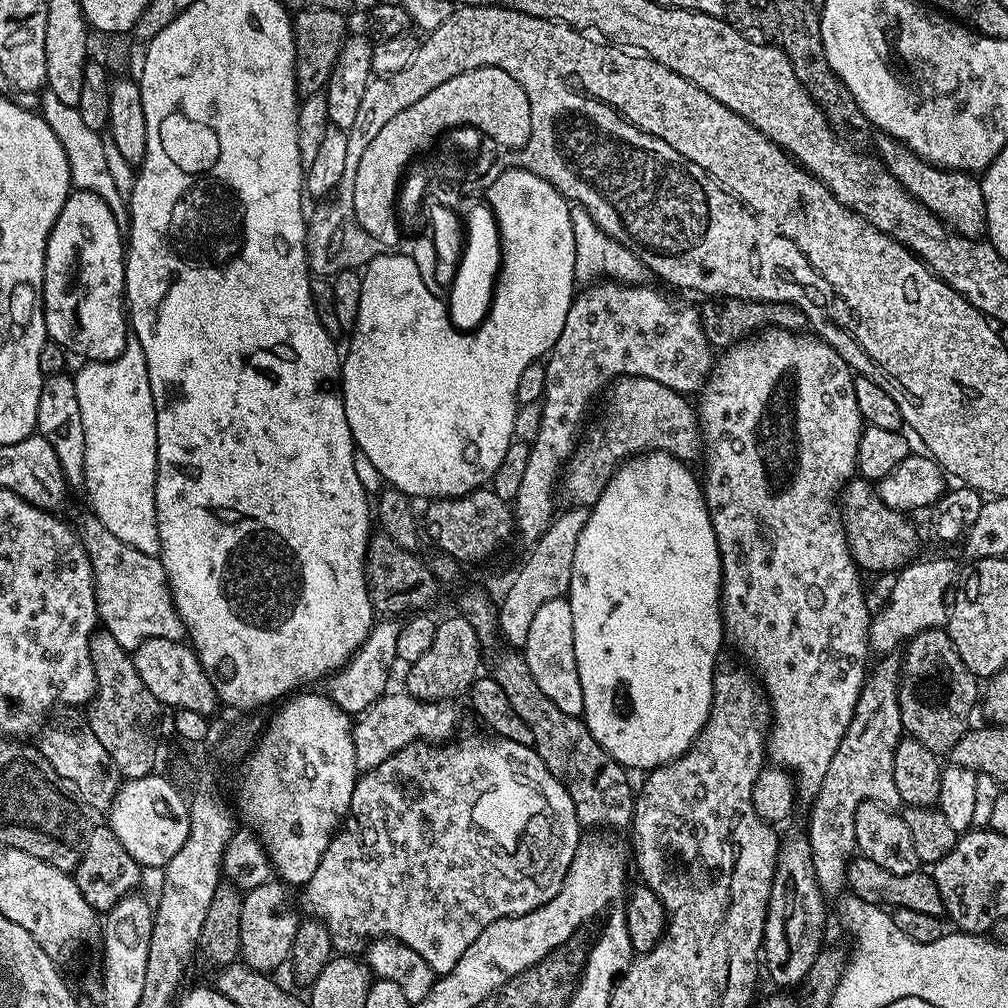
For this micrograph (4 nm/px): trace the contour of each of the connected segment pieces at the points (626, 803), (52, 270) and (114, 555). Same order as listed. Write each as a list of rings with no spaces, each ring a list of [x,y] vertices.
[[[523,655],[498,657],[490,676],[498,682],[506,702],[524,723],[531,747],[535,748],[544,765],[572,795],[577,821],[584,826],[593,824],[596,828],[627,829],[632,824],[634,788],[624,781],[625,769],[598,746],[583,719],[562,714],[562,710],[558,710],[558,706],[554,706],[554,702],[550,702],[542,690],[538,690],[534,678],[530,678]]]
[[[76,190],[62,206],[56,224],[44,247],[44,281],[38,289],[42,297],[42,316],[48,336],[76,356],[88,362],[112,360],[120,355],[130,339],[126,323],[126,244],[116,216],[103,197],[93,192]]]
[[[89,518],[84,529],[78,532],[84,552],[92,567],[92,586],[96,589],[96,615],[101,625],[105,624],[107,635],[113,636],[126,650],[136,648],[150,638],[179,641],[182,625],[170,603],[164,570],[160,561],[144,548],[114,538],[105,532],[95,519]]]

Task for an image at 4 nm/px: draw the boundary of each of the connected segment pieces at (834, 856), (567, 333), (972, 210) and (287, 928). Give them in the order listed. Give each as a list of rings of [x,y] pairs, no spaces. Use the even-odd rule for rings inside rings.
[[[856,708],[850,726],[826,770],[826,778],[811,801],[812,817],[808,820],[806,841],[812,848],[817,877],[832,876],[832,888],[836,892],[843,893],[846,888],[848,861],[856,848],[852,819],[858,805],[869,800],[872,804],[895,809],[901,803],[894,770],[898,749],[901,747],[900,732],[902,736],[905,728],[906,720],[902,710]]]
[[[596,282],[585,288],[588,288],[585,292],[577,291],[573,295],[572,308],[566,314],[562,332],[546,357],[542,422],[534,441],[537,453],[547,448],[561,448],[571,453],[572,443],[576,440],[576,427],[588,408],[588,399],[599,388],[607,389],[617,378],[645,376],[673,388],[675,392],[689,394],[703,385],[714,364],[714,352],[704,335],[701,313],[695,312],[690,305],[672,300],[652,288],[626,286],[624,282]]]
[[[880,134],[875,138],[875,155],[923,208],[962,236],[980,238],[985,235],[988,215],[984,209],[984,189],[977,181],[976,184],[972,181],[975,179],[969,173],[937,168],[889,136]]]
[[[271,880],[243,895],[240,920],[240,946],[243,963],[254,970],[272,972],[291,955],[292,942],[298,932],[300,916],[290,909],[282,885]]]

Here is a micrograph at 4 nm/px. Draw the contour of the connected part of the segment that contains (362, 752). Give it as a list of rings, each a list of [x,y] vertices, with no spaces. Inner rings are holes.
[[[406,692],[385,693],[353,725],[357,767],[367,770],[380,765],[407,743],[447,741],[456,726],[456,714],[450,707],[442,702],[414,699]]]

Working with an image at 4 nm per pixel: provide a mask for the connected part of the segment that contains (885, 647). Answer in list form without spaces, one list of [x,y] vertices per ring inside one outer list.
[[[909,563],[895,573],[896,581],[888,592],[888,601],[880,613],[873,615],[868,630],[868,643],[873,649],[888,652],[899,640],[915,637],[929,628],[943,629],[948,620],[947,599],[944,596],[944,568],[940,564]]]

